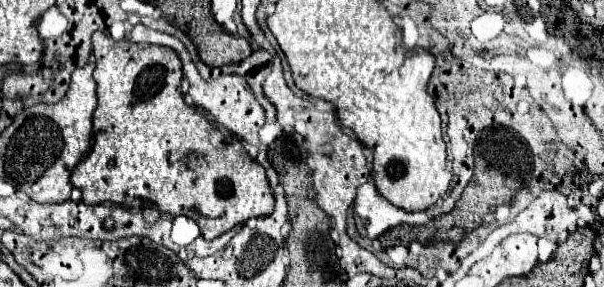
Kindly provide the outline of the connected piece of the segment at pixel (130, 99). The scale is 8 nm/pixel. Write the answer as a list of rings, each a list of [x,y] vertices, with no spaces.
[[[95,31],[93,33],[93,55],[97,59],[97,65],[95,65],[95,71],[93,71],[93,79],[97,83],[97,99],[99,99],[97,109],[93,113],[93,147],[87,153],[87,157],[81,159],[81,163],[75,167],[75,171],[71,175],[73,187],[81,189],[81,193],[83,193],[83,203],[97,205],[97,203],[111,201],[111,203],[125,205],[125,207],[143,207],[145,203],[149,203],[149,205],[155,205],[161,213],[169,213],[173,217],[175,215],[193,217],[199,223],[201,233],[203,233],[203,237],[207,241],[219,237],[221,233],[229,231],[231,227],[235,227],[239,223],[245,223],[251,217],[269,215],[273,211],[275,199],[273,199],[273,193],[271,193],[271,187],[269,187],[269,179],[267,179],[265,169],[253,157],[249,157],[247,149],[243,147],[243,143],[237,137],[233,137],[233,135],[231,137],[225,137],[217,127],[213,127],[213,123],[209,123],[209,119],[207,119],[205,113],[201,113],[195,107],[191,107],[191,105],[185,103],[185,95],[181,93],[183,67],[181,67],[179,55],[173,49],[161,47],[161,45],[149,45],[149,43],[133,43],[129,39],[115,41],[109,35],[105,35],[103,31]]]

